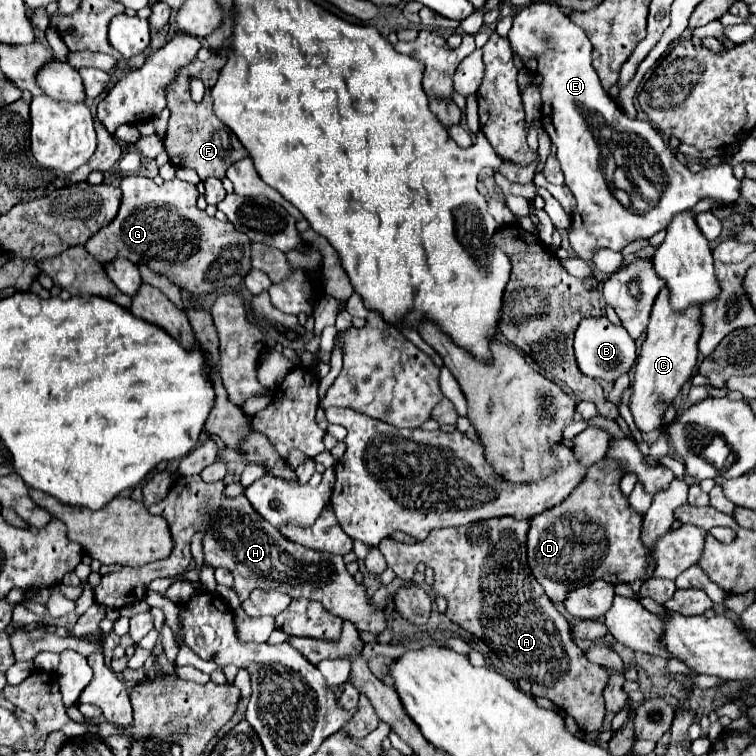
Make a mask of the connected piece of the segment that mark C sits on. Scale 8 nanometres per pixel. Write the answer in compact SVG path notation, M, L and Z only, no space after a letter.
M662 287L658 299L652 307L652 317L648 323L646 339L640 349L640 357L634 365L634 381L632 381L632 401L630 411L634 415L636 427L640 433L648 433L652 429L660 429L660 415L664 415L664 403L674 401L680 387L692 377L692 371L698 361L698 339L702 335L702 307L690 305L684 311L674 311L670 307L670 291Z

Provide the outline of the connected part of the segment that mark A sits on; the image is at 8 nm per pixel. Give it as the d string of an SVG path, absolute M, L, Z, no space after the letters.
M498 517L498 519L488 519L488 521L476 521L476 523L468 523L468 525L462 525L462 527L450 527L450 529L436 529L428 535L428 539L424 541L418 541L418 543L398 543L394 539L384 539L378 549L382 551L382 555L386 557L388 561L388 567L398 575L402 577L404 581L408 581L406 577L412 577L412 575L406 575L410 571L416 569L418 563L424 563L426 567L430 567L434 571L434 583L432 583L432 591L440 597L444 597L448 601L448 609L446 609L446 617L460 625L462 629L466 629L468 633L476 635L478 639L482 639L496 655L498 659L502 661L502 665L510 671L510 673L516 673L518 677L524 677L530 681L532 685L532 695L534 697L546 697L550 699L556 707L564 709L570 717L574 717L574 721L578 723L578 727L584 731L584 733L594 733L602 727L602 721L604 721L604 715L606 715L606 709L604 709L604 697L602 697L602 691L606 687L606 681L608 681L608 671L600 665L594 665L590 663L586 657L584 657L584 651L572 641L570 637L570 627L568 627L568 621L556 611L556 607L552 605L552 601L544 595L544 589L538 585L538 581L532 577L532 571L528 567L528 559L526 559L526 533L528 533L528 521L516 521L516 519L508 519L508 517Z

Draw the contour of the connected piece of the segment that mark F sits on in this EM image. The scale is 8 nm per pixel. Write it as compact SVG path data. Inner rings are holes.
M214 55L208 61L198 61L198 59L192 61L188 67L184 67L184 71L180 71L180 79L176 79L176 83L172 83L172 87L168 87L168 95L166 95L168 109L170 109L170 121L168 121L166 141L164 141L166 153L176 167L194 169L202 181L206 181L208 177L222 179L230 165L248 157L248 151L242 147L238 137L212 111L210 91L220 75L220 69L226 65L226 59L228 59L226 55ZM192 77L202 79L206 85L206 95L200 103L194 103L190 97L190 79Z

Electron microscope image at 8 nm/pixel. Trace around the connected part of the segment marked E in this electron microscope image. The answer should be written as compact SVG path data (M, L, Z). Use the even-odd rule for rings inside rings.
M532 3L514 15L514 23L508 35L512 47L522 57L522 63L542 75L542 127L550 135L556 145L556 155L562 165L566 185L576 197L576 211L572 213L572 229L570 229L570 247L574 255L584 261L592 261L598 249L622 251L628 243L636 239L648 239L658 231L666 229L672 217L680 211L692 209L702 199L714 199L722 203L734 203L740 197L740 181L732 175L730 165L706 167L700 173L690 173L684 165L678 163L674 151L664 143L662 135L648 121L630 119L622 113L618 103L602 89L600 79L592 67L592 43L588 35L576 27L566 13L556 5ZM612 169L620 169L622 179L612 179ZM618 191L628 195L624 205L618 201Z

